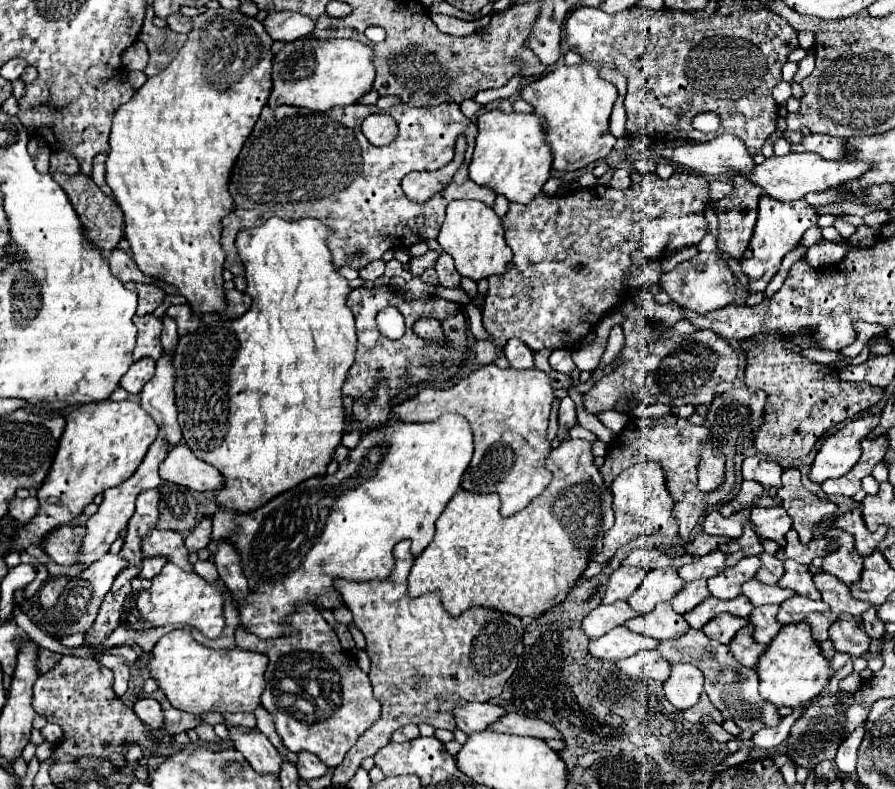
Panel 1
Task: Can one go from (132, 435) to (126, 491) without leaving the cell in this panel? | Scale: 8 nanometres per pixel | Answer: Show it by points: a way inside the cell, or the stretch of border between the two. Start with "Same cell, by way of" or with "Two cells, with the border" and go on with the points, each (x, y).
Two cells, with the border (103, 494), (105, 490), (118, 486), (121, 482), (128, 480), (138, 470), (139, 464), (147, 455), (153, 442), (156, 442), (159, 434)

